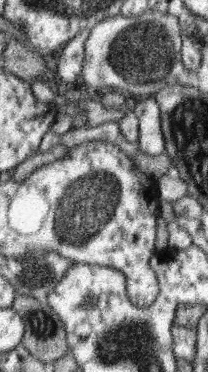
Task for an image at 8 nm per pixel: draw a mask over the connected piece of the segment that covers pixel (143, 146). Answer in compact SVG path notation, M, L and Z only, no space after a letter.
M142 97L135 105L139 121L140 151L152 157L162 156L165 152L165 139L160 129L160 107L154 97Z

